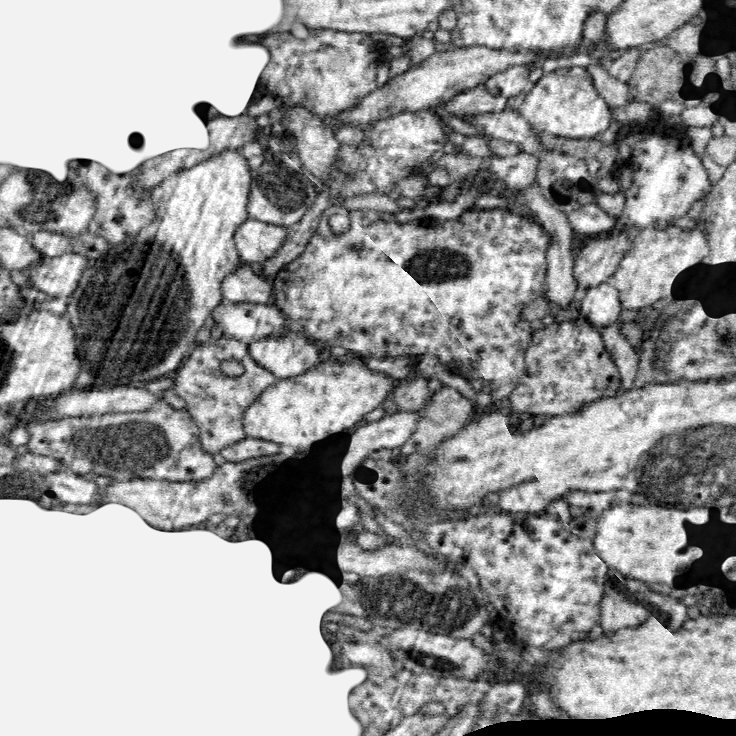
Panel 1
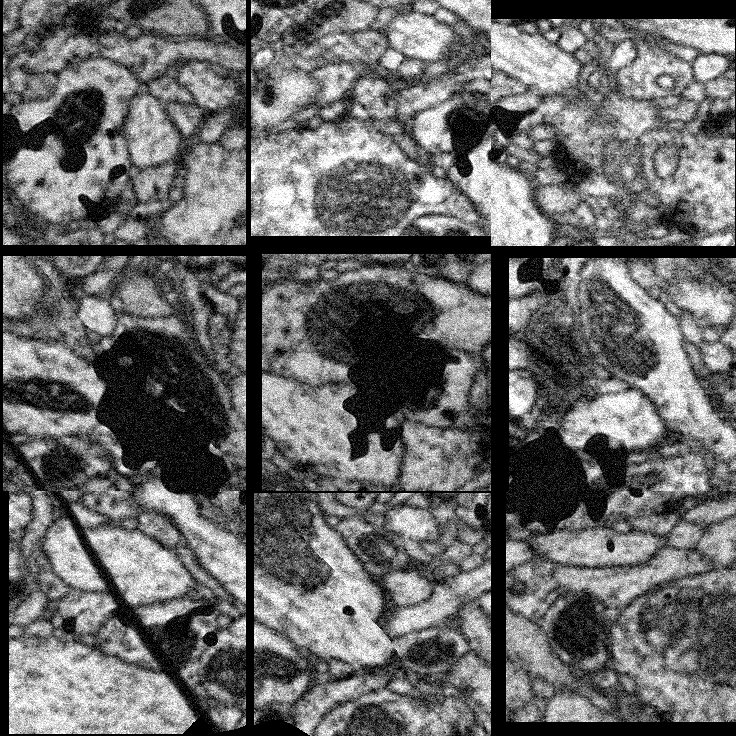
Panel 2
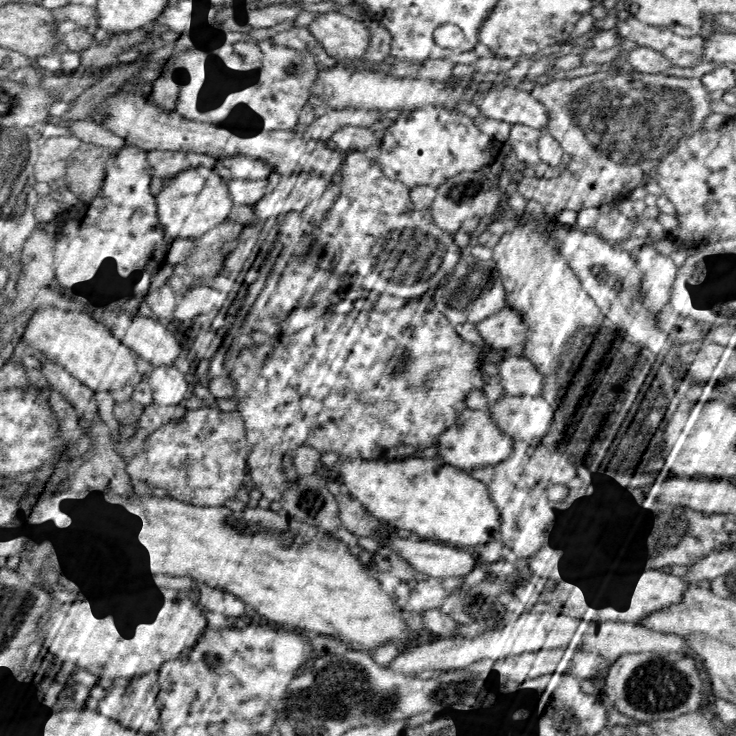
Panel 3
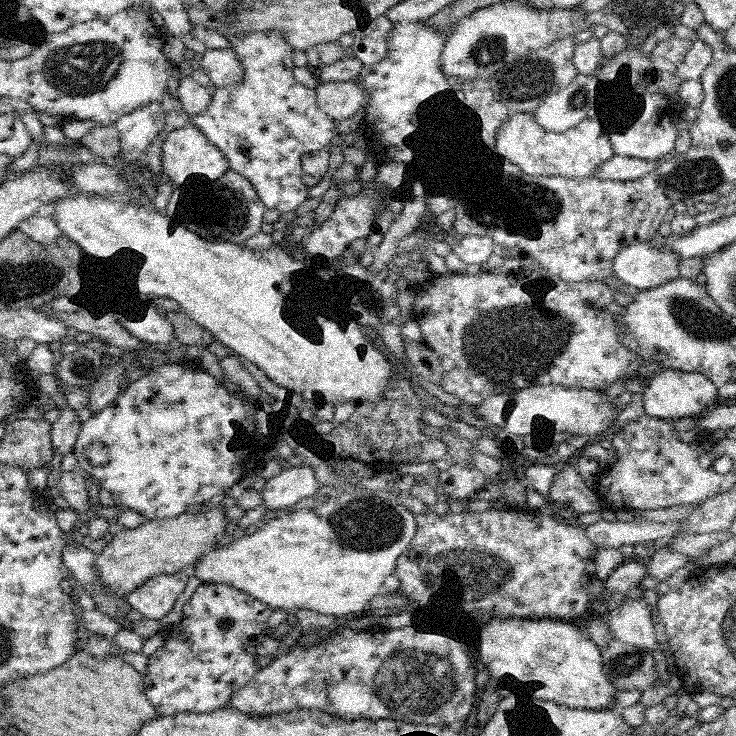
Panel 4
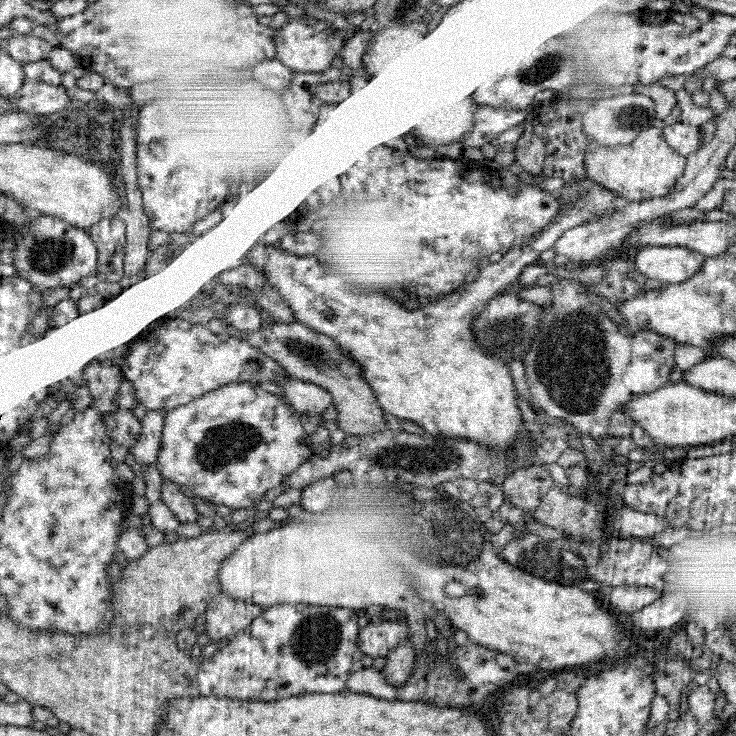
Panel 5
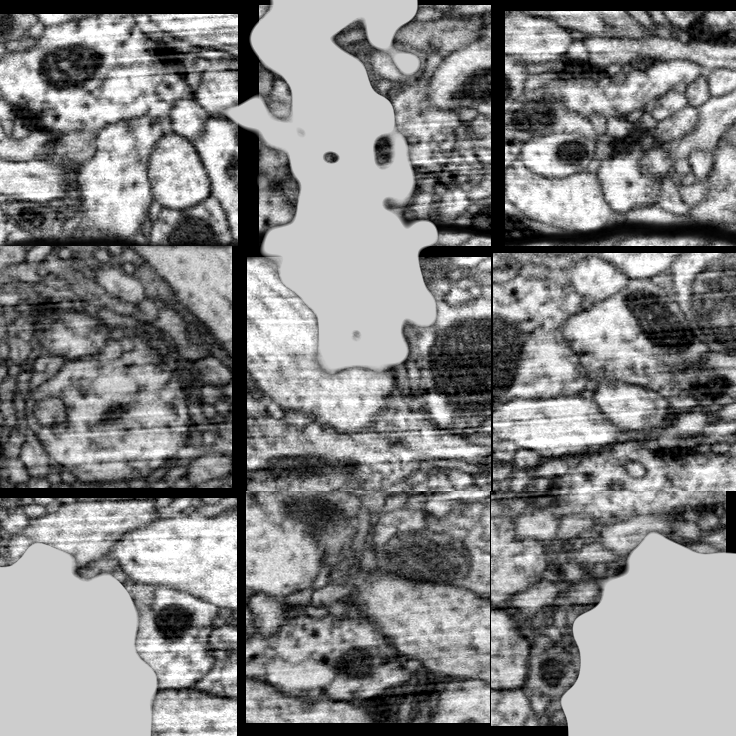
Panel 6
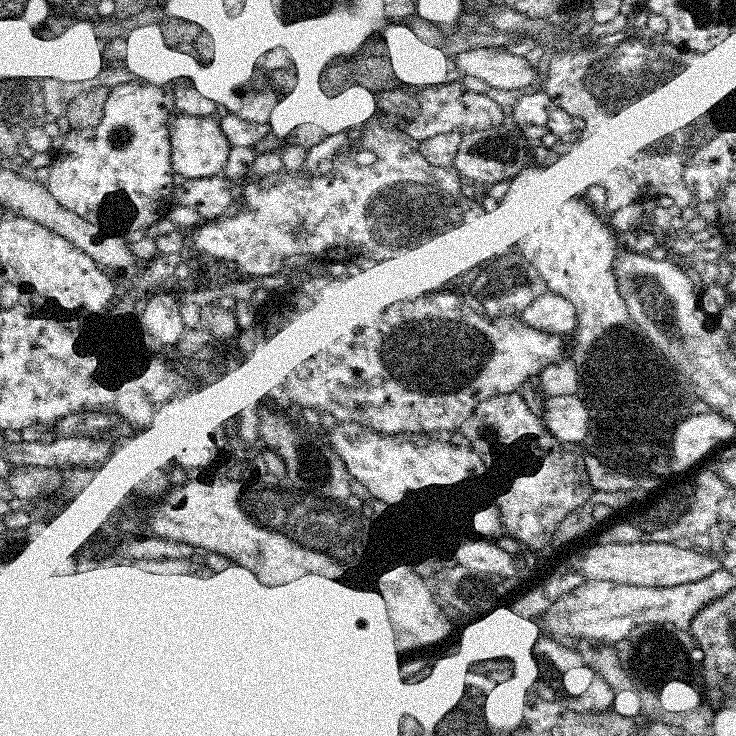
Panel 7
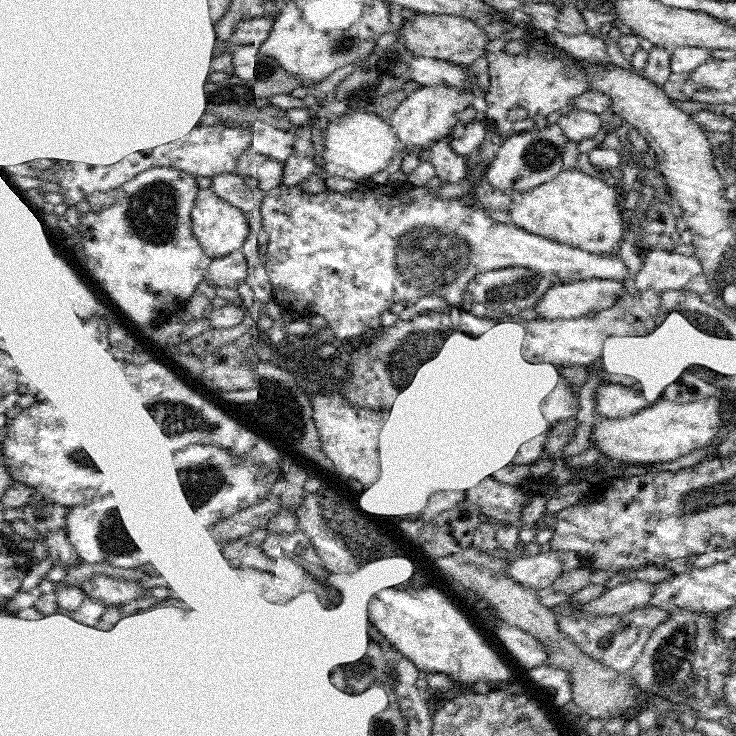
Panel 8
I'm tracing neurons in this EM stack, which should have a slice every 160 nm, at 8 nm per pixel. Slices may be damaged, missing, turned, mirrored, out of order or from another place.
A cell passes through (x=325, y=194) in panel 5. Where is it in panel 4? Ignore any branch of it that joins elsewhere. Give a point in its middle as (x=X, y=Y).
(x=264, y=125)

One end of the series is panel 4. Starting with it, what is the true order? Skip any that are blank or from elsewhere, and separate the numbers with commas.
4, 6, 5, 8, 2, 7, 3, 1

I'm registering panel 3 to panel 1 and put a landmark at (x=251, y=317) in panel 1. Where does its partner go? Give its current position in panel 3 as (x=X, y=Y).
(x=496, y=415)

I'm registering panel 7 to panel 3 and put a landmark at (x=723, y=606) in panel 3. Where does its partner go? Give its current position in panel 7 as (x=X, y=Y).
(x=722, y=589)

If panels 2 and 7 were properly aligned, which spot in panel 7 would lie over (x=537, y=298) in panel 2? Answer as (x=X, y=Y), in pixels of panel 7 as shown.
(x=602, y=323)

